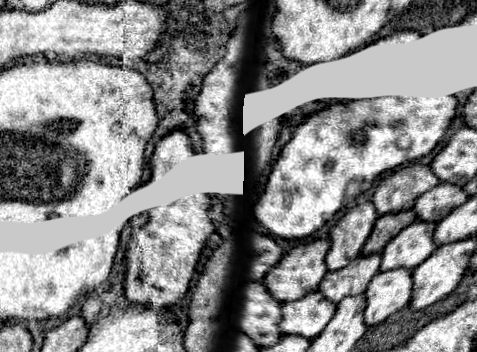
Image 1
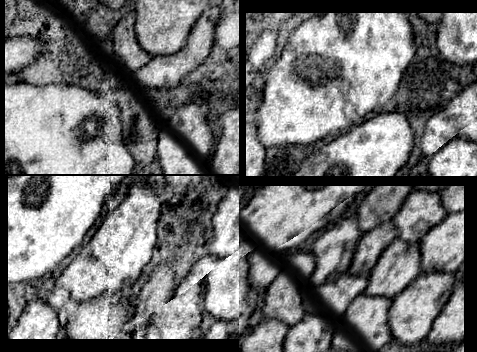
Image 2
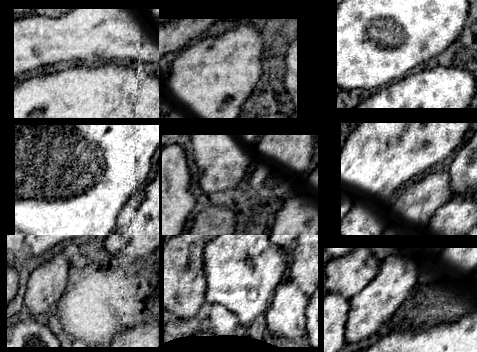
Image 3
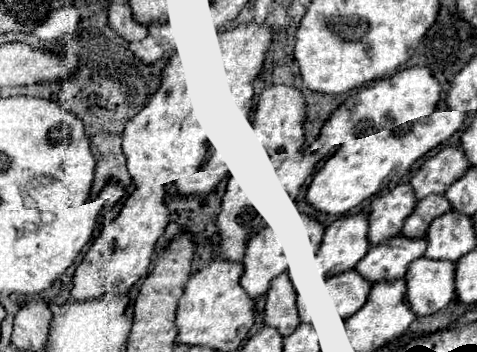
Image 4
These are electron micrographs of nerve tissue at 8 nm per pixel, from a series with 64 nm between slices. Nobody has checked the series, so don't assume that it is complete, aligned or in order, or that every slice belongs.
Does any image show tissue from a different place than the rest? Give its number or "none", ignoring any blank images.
none

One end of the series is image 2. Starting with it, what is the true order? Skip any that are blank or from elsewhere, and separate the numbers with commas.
2, 4, 1, 3

